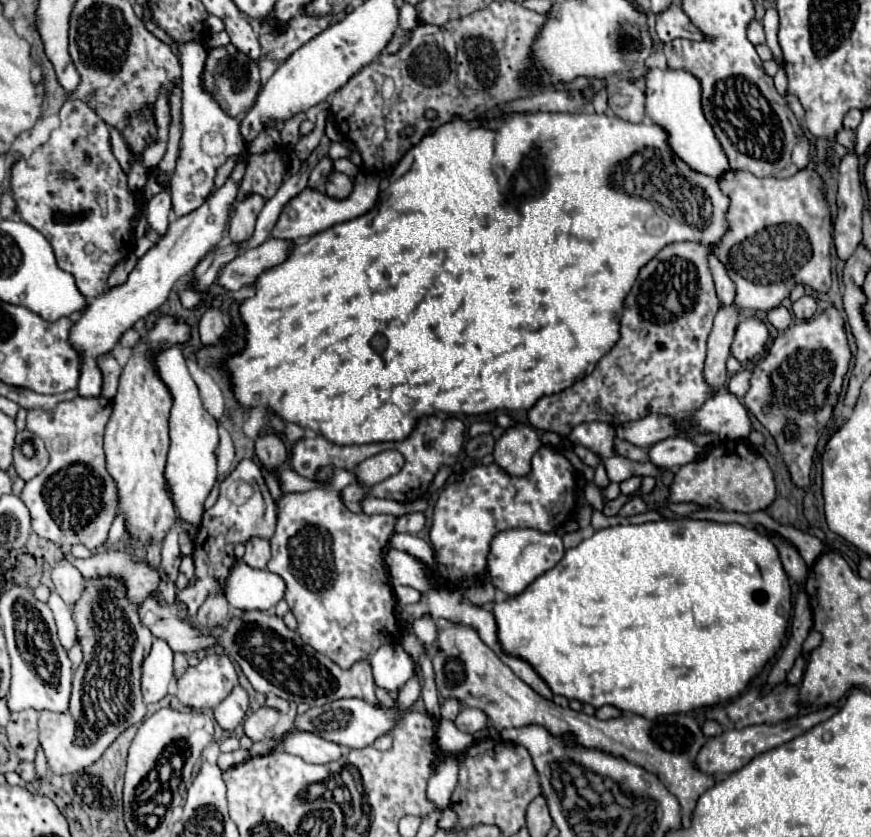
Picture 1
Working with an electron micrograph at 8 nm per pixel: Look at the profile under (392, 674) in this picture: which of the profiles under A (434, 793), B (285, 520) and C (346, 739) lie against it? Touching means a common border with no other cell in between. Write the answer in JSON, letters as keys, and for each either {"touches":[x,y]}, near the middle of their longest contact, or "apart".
{"A":"apart","B":{"touches":[381,646]},"C":{"touches":[407,680]}}

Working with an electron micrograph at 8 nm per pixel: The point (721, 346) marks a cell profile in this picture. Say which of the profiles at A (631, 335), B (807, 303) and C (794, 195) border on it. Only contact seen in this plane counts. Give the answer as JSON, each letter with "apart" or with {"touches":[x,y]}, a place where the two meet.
{"A":{"touches":[705,354]},"B":"apart","C":{"touches":[737,308]}}

